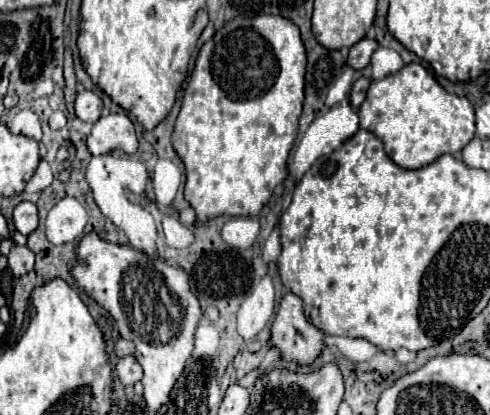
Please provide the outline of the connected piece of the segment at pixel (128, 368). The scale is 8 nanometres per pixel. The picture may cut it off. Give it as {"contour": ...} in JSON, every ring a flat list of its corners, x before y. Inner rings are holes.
{"contour":[[134,356,120,358,114,368,116,368,118,378,120,378,122,384,126,384,126,386,128,386,128,384,134,384,134,382,138,382,138,380,142,378,142,368,140,368,140,364,136,362]]}

